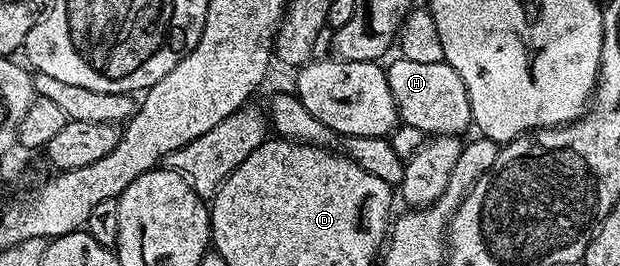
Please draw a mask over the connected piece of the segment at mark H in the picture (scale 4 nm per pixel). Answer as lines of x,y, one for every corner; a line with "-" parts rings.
396,57
391,64
386,64
385,70
389,90
393,93
393,101
403,123
413,125
413,129
421,129
427,137
459,137
464,134
462,131
466,127
472,126
469,93
465,89
465,81
461,81
461,73
457,73
457,69
450,67
446,61
427,63

